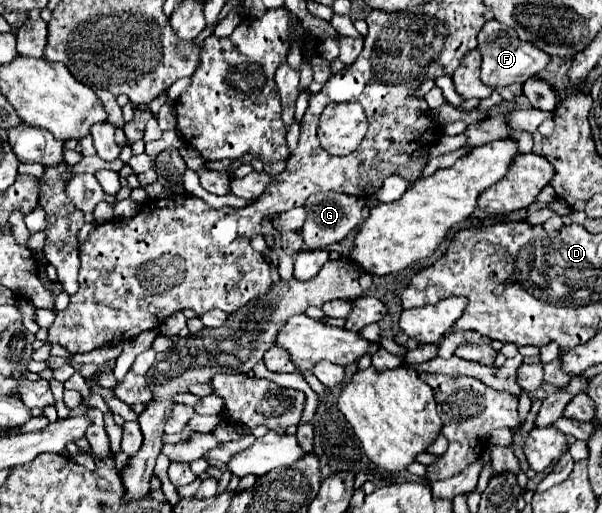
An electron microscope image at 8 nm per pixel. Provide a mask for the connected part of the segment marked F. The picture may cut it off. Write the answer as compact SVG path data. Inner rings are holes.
M489 20L481 28L477 40L479 40L479 46L477 48L479 48L481 56L483 56L481 80L487 86L491 86L491 88L495 88L495 86L509 86L513 82L523 84L527 78L537 76L547 66L547 62L549 62L549 56L543 54L535 44L531 44L527 40L521 40L515 34L515 30L511 30L509 26L503 26L497 20Z

